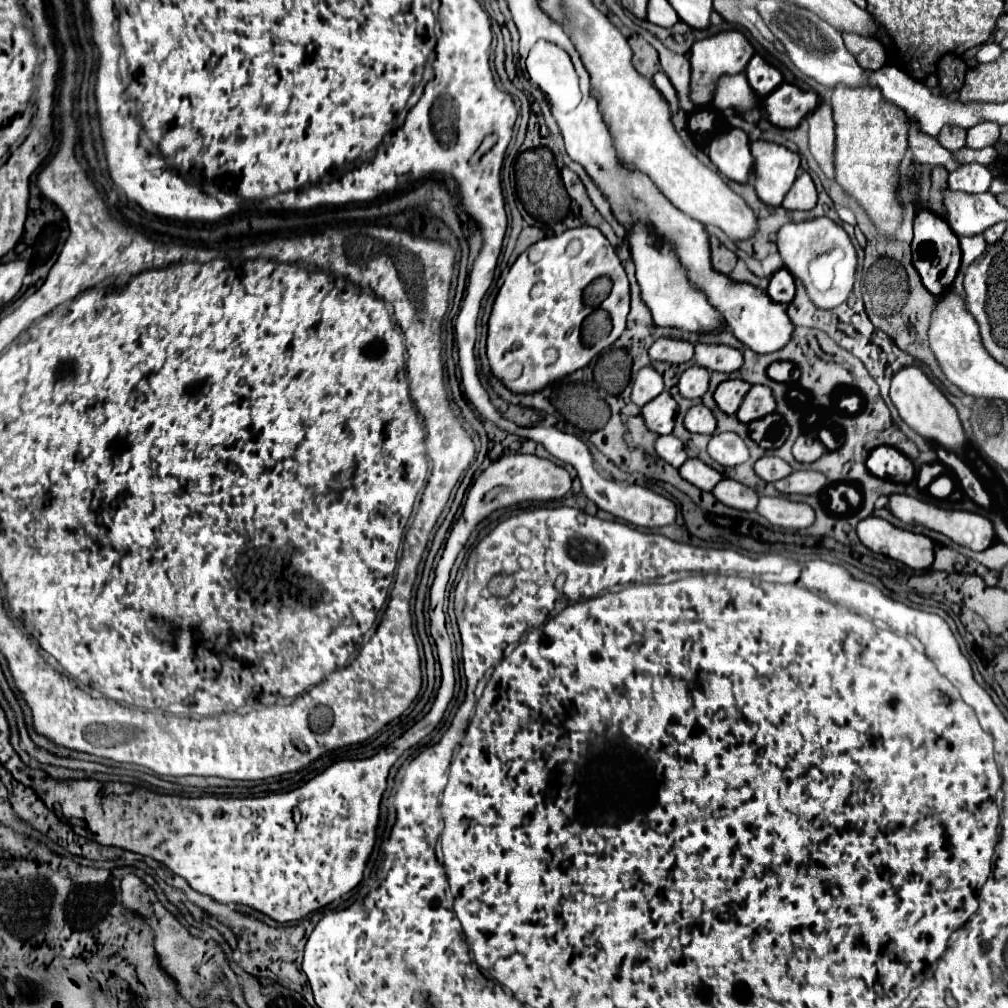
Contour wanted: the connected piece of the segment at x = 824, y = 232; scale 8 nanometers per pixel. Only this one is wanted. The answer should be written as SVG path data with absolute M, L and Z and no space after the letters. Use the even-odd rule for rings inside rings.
M827 216L809 222L785 224L777 234L777 246L785 268L803 282L809 300L817 308L835 308L849 298L853 290L857 254L847 232L839 224Z

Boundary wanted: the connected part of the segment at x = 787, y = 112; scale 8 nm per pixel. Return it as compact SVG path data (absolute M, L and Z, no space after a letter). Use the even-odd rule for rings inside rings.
M779 84L777 90L761 100L761 110L767 120L777 128L797 128L799 122L811 108L819 104L819 96L813 92L803 92L793 84Z

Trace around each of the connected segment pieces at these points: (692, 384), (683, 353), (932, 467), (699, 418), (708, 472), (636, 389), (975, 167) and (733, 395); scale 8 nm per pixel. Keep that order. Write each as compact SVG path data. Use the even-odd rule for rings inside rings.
M691 366L683 372L679 380L679 392L683 398L697 400L701 398L709 388L709 372L699 366Z
M659 338L649 348L651 360L669 362L669 364L683 364L693 358L693 344L685 340L671 340L671 338Z
M931 462L931 464L923 464L921 470L917 472L917 486L919 490L925 490L937 476L943 474L945 467L939 462Z
M695 404L689 408L689 412L685 416L685 428L689 432L697 432L697 434L713 434L715 416L711 414L711 410L707 406Z
M689 458L689 460L679 468L679 474L681 474L687 482L691 482L693 486L697 486L697 488L701 488L701 490L707 490L707 492L711 492L711 490L719 484L719 480L723 478L717 470L713 470L711 466L703 464L701 460L695 460L695 458Z
M651 366L641 368L631 380L631 400L637 406L645 406L663 392L663 378Z
M961 164L959 170L949 174L949 190L979 194L991 186L991 172L981 164Z
M725 380L715 390L715 402L725 414L733 416L733 414L737 414L737 410L739 410L749 388L751 386L743 380Z

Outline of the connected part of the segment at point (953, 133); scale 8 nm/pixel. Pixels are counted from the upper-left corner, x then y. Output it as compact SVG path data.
M943 128L943 132L939 134L937 140L949 152L957 152L957 150L965 148L965 130L963 128Z

